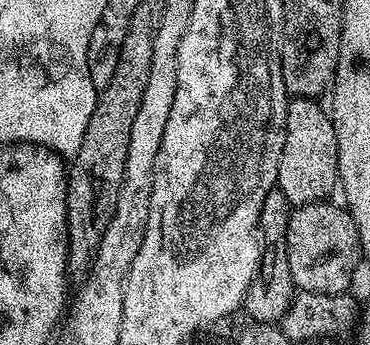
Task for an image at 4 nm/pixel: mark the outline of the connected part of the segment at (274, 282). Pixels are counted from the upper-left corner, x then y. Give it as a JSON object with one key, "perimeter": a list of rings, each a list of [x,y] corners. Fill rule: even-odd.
{"perimeter":[[[277,191],[267,193],[264,203],[260,203],[258,233],[266,244],[263,244],[262,250],[258,252],[256,271],[252,275],[252,283],[248,287],[248,291],[244,291],[240,309],[241,312],[246,312],[243,314],[249,320],[260,323],[264,327],[283,328],[291,307],[299,295],[298,288],[292,283],[292,275],[288,275],[286,247],[285,244],[282,244],[286,239],[291,216],[292,210],[288,207],[288,203],[284,203],[284,199]],[[270,241],[278,241],[278,245],[270,245]]]}

